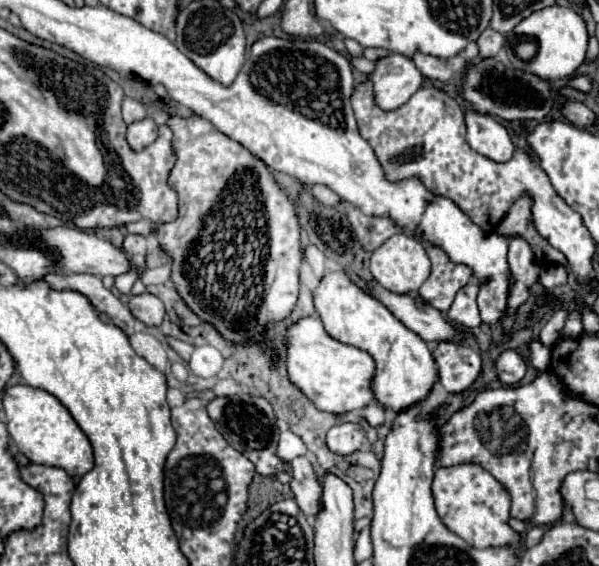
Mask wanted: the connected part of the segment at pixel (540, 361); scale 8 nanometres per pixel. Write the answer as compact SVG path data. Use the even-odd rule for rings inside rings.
M536 340L536 342L530 344L530 354L534 358L534 368L538 368L540 372L548 370L548 366L550 366L550 348L542 346L542 342Z

